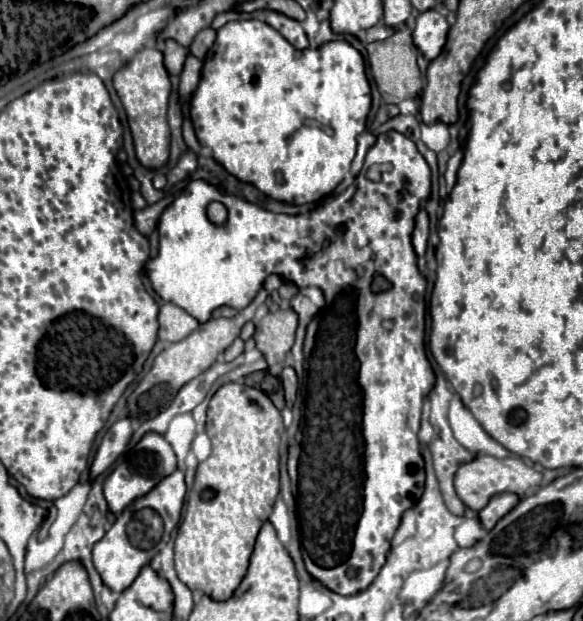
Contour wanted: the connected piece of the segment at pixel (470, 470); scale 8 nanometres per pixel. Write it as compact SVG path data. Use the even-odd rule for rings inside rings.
M475 456L471 462L459 464L459 468L455 472L455 478L453 478L453 484L455 484L459 500L467 508L479 510L495 494L513 492L517 496L525 496L525 492L529 488L541 484L541 472L537 472L535 468L525 464L521 458L503 458L503 460L499 460L499 458L493 458L493 456Z

